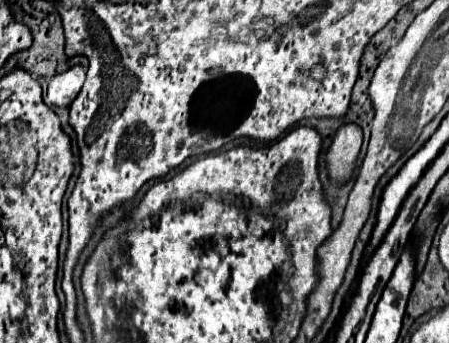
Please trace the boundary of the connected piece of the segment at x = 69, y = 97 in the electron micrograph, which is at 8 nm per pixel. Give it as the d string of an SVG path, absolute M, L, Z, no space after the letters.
M81 65L55 75L49 81L47 103L57 105L57 107L69 107L75 101L75 97L79 95L83 83L85 83L85 69Z

